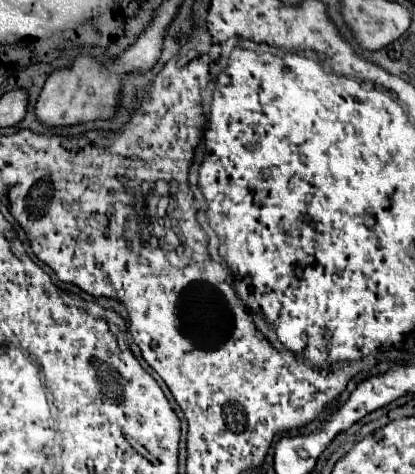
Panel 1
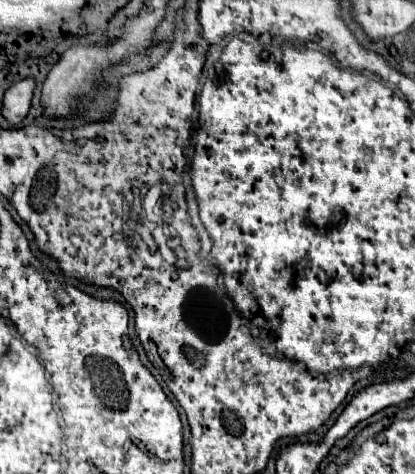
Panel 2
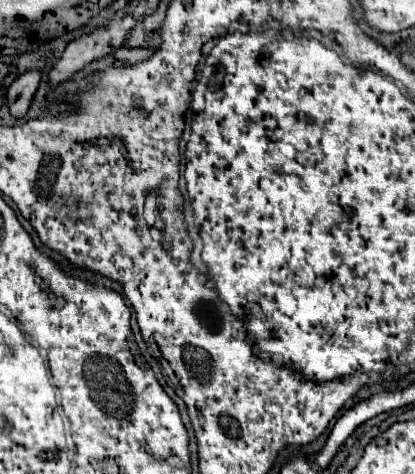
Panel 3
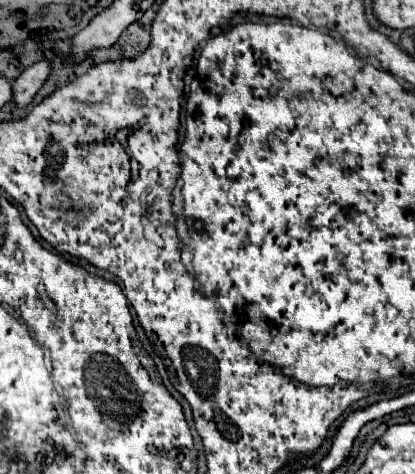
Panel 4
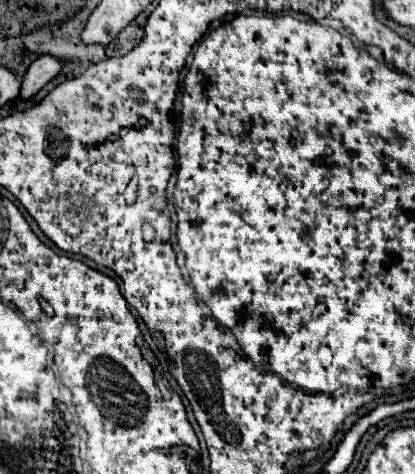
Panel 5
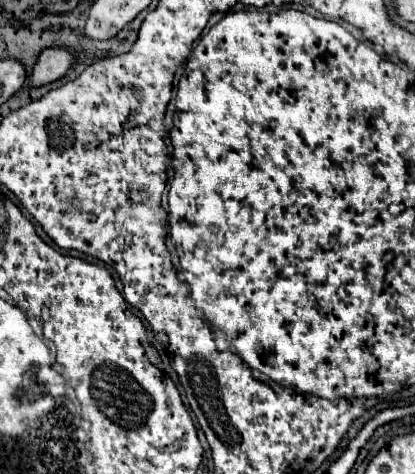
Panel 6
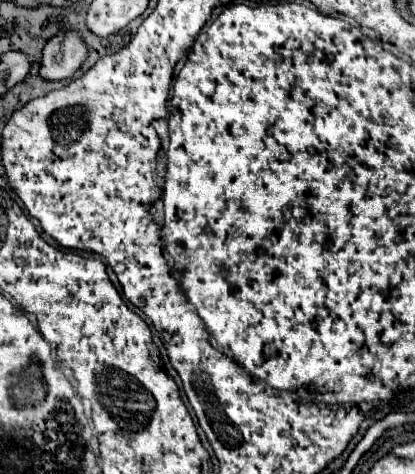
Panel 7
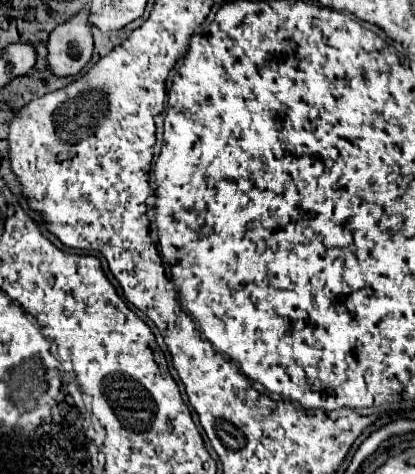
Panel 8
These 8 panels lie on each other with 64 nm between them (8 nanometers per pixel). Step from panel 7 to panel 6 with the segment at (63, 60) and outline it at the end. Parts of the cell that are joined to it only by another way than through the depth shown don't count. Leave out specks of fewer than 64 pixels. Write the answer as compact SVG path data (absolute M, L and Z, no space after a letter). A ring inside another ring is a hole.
M48 48L48 50L44 50L38 56L38 62L32 68L28 84L32 88L38 88L38 86L60 80L70 70L74 60L76 60L76 56L74 56L72 50L66 50L66 48Z

